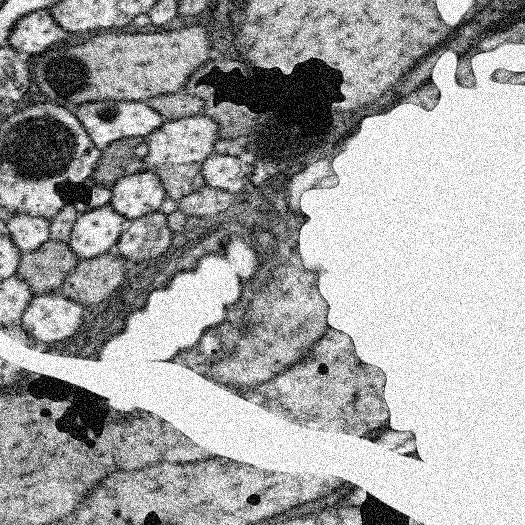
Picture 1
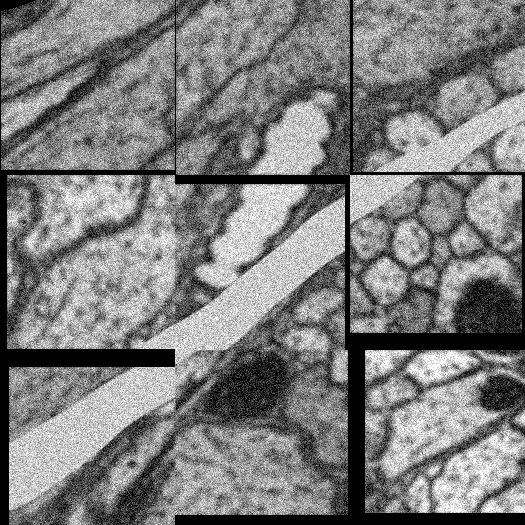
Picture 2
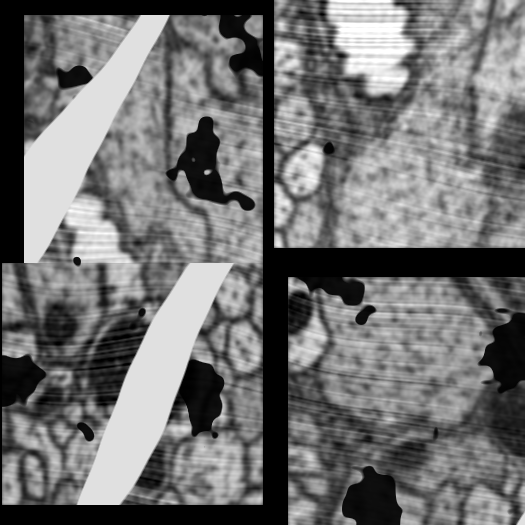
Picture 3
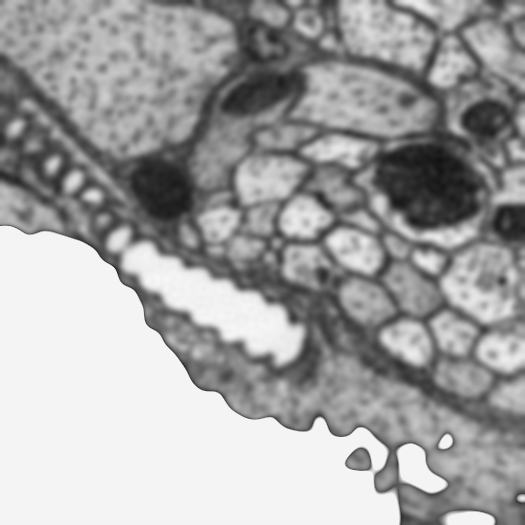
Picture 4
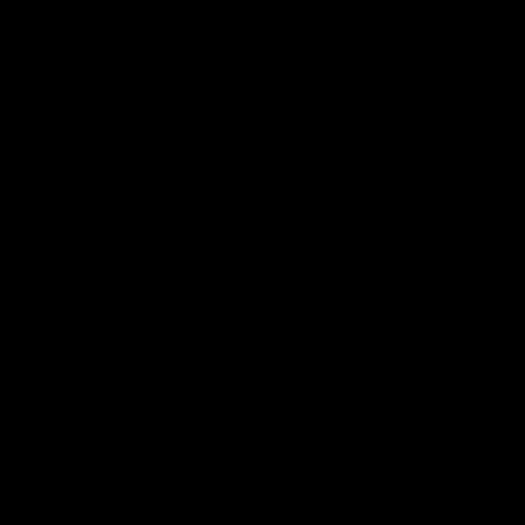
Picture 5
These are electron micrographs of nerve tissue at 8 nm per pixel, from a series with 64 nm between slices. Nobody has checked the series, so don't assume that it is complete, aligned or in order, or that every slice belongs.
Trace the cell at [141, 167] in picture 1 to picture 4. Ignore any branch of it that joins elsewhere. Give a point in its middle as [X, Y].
[322, 181]

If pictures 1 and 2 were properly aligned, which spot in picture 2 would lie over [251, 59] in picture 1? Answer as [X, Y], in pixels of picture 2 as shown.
[305, 470]

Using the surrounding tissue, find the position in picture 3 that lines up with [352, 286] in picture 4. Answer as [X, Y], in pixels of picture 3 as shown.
[287, 110]

